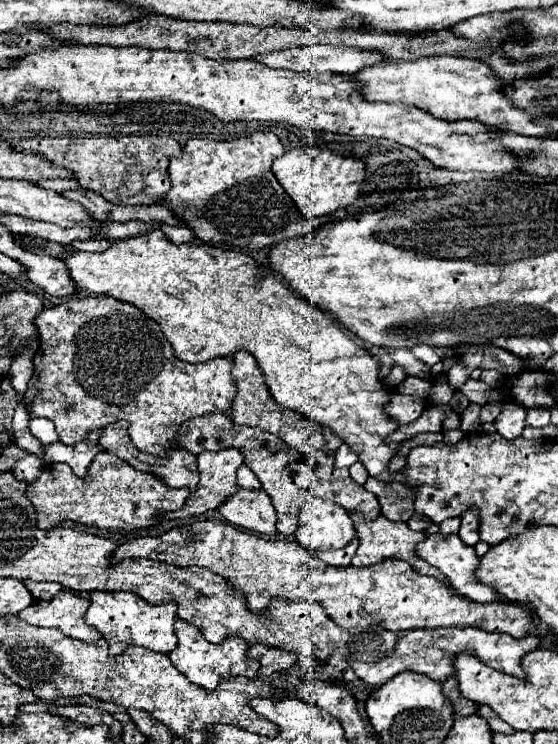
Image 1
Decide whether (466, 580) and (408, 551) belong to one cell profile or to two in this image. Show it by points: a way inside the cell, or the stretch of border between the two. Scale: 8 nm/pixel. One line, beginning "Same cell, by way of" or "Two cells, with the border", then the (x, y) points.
Two cells, with the border (429, 534), (428, 538), (417, 546), (417, 554), (424, 558), (424, 561), (439, 569), (448, 578), (451, 586)

